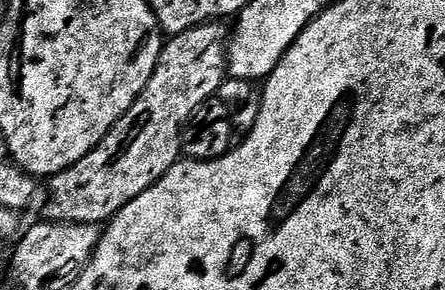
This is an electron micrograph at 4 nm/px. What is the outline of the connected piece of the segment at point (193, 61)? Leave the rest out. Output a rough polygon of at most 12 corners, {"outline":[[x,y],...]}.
{"outline":[[228,29],[170,37],[153,78],[43,212],[102,225],[179,163],[228,79]]}

